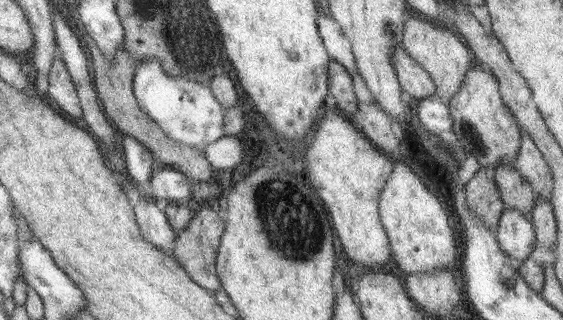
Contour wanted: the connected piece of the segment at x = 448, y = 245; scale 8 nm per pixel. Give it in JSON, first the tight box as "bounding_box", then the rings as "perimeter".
{"bounding_box":[381,162,457,276],"perimeter":[[[397,162],[381,194],[381,216],[393,246],[393,258],[407,276],[423,272],[435,274],[457,262],[457,238],[443,202],[405,162]]]}

